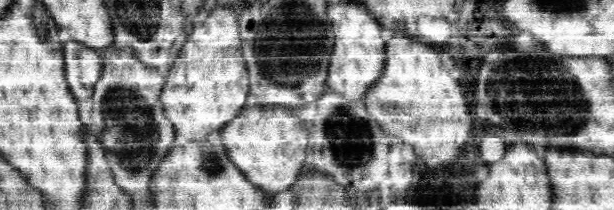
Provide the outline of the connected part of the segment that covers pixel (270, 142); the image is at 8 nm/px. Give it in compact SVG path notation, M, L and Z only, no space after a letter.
M249 103L221 132L230 158L246 172L251 183L265 191L283 191L301 177L302 167L309 162L313 129L291 107Z

